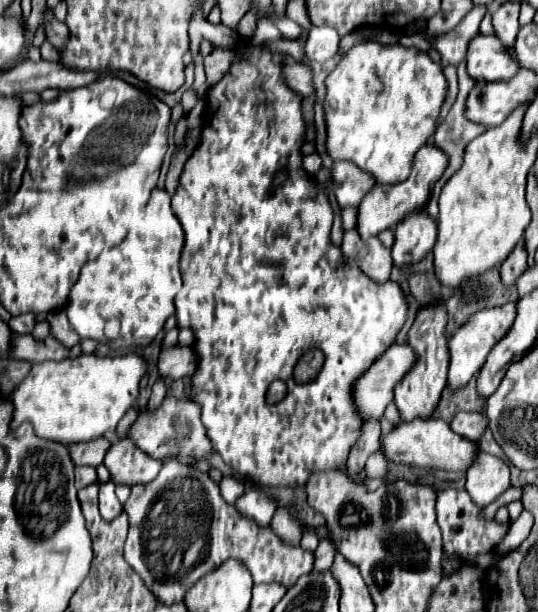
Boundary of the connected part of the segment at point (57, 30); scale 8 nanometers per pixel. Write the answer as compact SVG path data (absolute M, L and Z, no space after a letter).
M50 21L46 25L46 39L56 47L56 49L62 49L68 39L70 39L70 31L66 27L66 23L60 23L60 21Z

